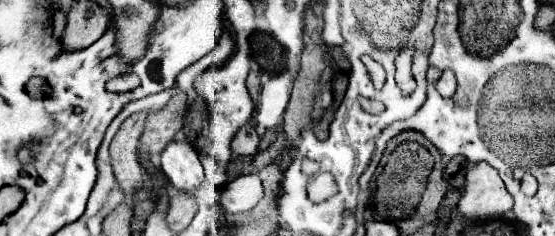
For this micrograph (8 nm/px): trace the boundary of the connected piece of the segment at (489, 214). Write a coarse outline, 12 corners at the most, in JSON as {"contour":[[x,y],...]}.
{"contour":[[485,162],[467,170],[457,212],[507,218],[513,198]]}

